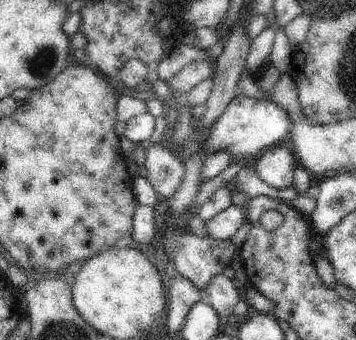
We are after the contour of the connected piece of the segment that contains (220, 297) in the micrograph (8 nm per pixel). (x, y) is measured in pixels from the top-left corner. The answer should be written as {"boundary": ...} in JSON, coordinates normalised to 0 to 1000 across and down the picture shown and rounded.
{"boundary":[[[629,803],[604,806],[565,853],[567,876],[601,903],[615,929],[640,929],[677,874],[649,818]]]}

